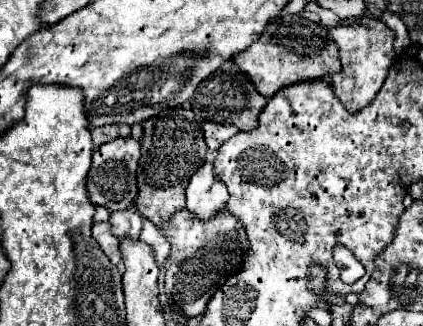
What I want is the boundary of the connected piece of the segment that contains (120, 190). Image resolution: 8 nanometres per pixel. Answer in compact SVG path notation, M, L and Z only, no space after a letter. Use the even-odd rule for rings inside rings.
M117 138L93 150L93 164L87 176L87 190L95 206L107 206L113 210L127 208L137 196L137 164L141 158L141 146L133 138Z

